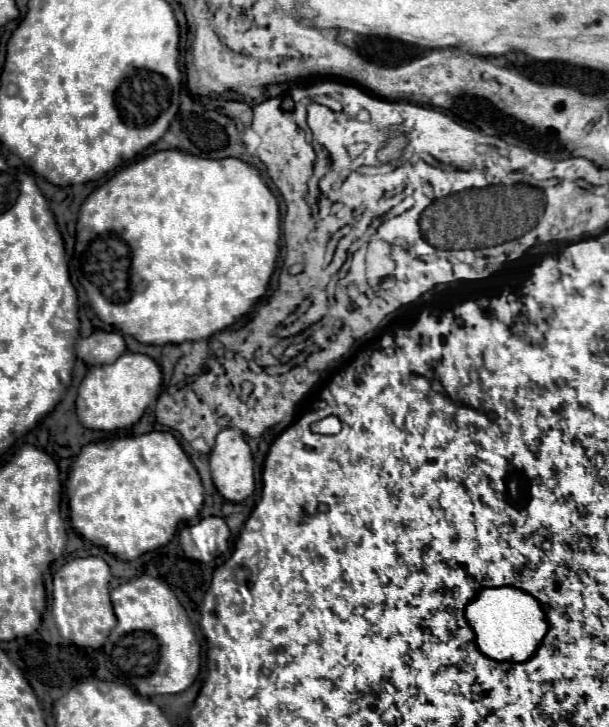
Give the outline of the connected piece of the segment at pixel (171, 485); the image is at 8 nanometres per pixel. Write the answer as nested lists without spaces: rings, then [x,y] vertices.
[[[171,431],[85,445],[73,461],[67,495],[75,531],[125,561],[167,545],[180,525],[199,515],[204,502],[199,473]]]

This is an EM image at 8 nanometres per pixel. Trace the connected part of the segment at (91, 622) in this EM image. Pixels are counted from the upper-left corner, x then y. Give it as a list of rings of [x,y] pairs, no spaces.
[[[77,557],[61,565],[53,575],[53,619],[63,639],[79,647],[99,649],[115,627],[115,613],[109,601],[111,571],[101,557]]]

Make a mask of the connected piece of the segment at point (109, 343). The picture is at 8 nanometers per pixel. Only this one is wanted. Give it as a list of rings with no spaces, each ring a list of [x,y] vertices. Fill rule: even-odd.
[[[95,331],[87,339],[77,341],[77,357],[87,365],[103,365],[125,353],[123,335],[117,331]]]

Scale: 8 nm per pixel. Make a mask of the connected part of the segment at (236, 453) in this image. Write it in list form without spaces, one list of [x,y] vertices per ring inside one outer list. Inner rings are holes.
[[[223,429],[209,455],[209,467],[217,491],[229,501],[243,501],[255,491],[251,449],[237,429]]]

